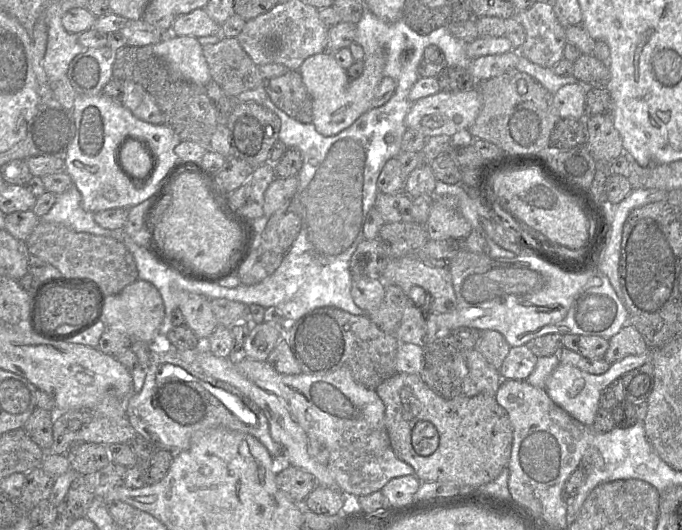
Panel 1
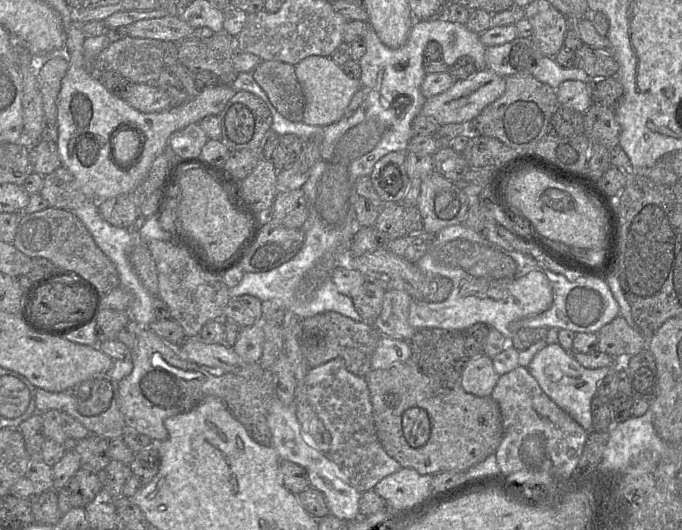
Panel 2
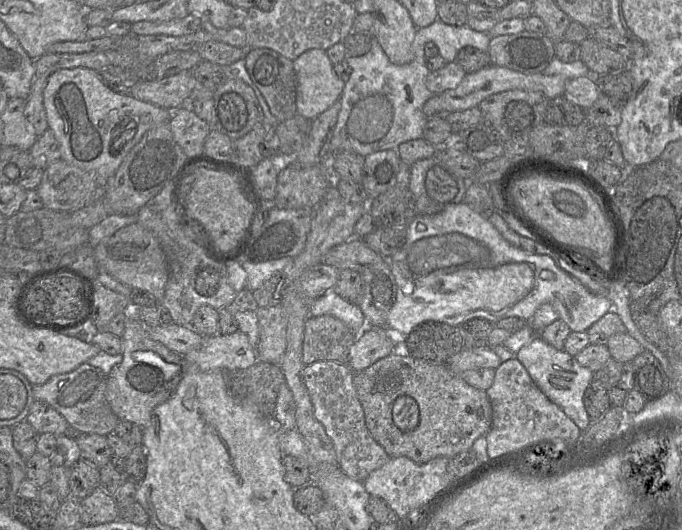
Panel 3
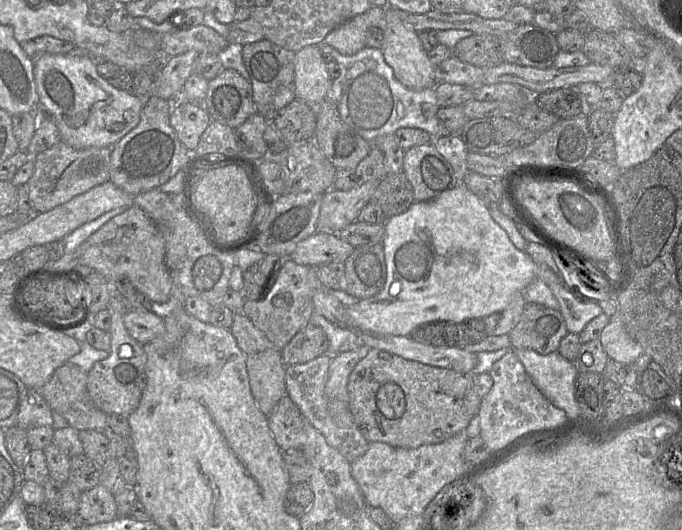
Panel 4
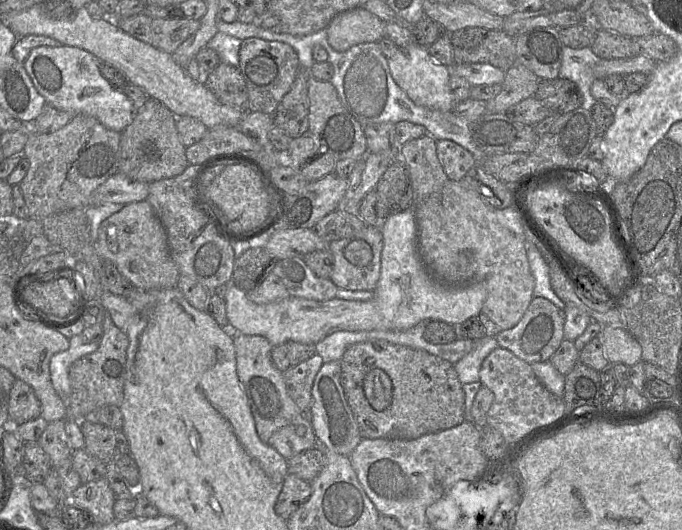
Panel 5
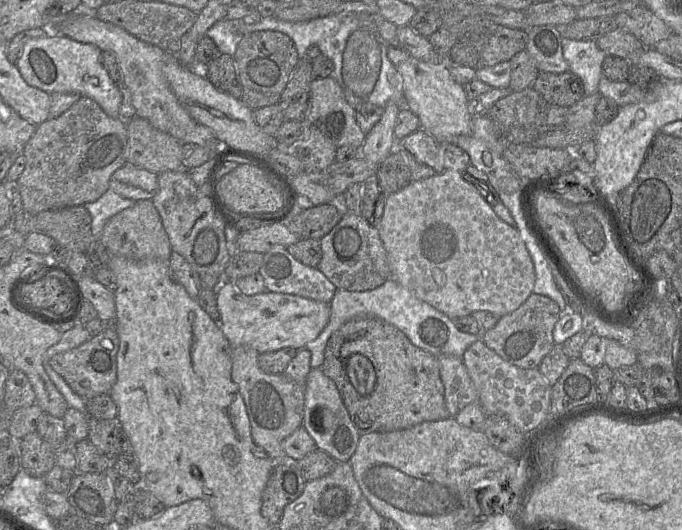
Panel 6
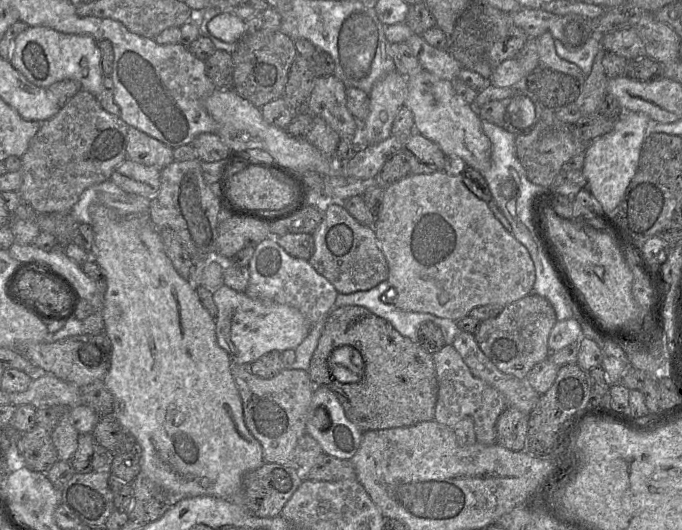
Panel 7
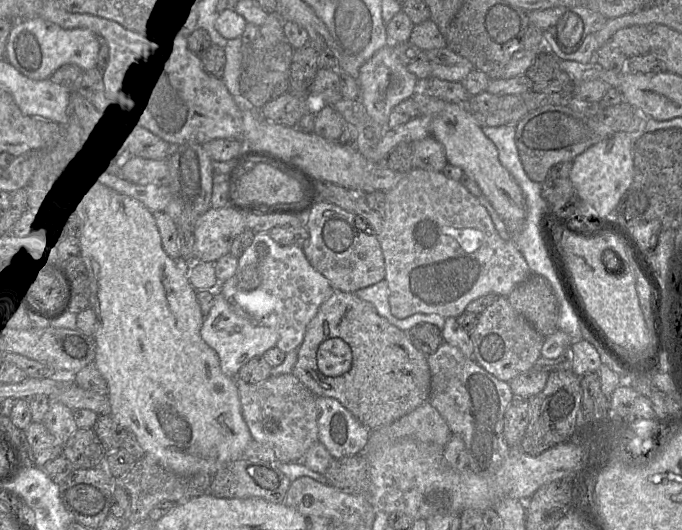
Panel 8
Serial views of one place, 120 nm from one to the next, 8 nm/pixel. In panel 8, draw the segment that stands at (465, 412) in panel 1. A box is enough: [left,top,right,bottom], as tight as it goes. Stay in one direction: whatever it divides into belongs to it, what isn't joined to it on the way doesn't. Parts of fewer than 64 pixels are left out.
[292,290,431,430]

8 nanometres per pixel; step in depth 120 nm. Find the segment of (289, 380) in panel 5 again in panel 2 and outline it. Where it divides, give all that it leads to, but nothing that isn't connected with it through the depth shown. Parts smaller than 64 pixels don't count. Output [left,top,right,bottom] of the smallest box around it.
[304,358,402,493]

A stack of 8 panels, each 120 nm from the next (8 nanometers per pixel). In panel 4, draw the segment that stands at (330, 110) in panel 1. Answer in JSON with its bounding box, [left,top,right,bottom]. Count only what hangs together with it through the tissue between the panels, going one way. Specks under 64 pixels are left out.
[295,45,332,105]

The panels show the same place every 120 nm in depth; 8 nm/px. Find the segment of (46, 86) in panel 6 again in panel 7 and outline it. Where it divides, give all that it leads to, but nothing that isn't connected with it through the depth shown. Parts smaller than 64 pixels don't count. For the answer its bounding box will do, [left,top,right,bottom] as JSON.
[10,26,103,95]

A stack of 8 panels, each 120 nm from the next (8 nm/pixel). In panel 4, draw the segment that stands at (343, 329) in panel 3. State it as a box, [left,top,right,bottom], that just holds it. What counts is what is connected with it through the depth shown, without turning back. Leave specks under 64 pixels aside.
[281,322,329,367]

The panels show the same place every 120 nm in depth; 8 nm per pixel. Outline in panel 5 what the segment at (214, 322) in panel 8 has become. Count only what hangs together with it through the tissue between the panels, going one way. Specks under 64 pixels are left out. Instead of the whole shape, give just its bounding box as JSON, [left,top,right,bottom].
[225,208,488,347]

